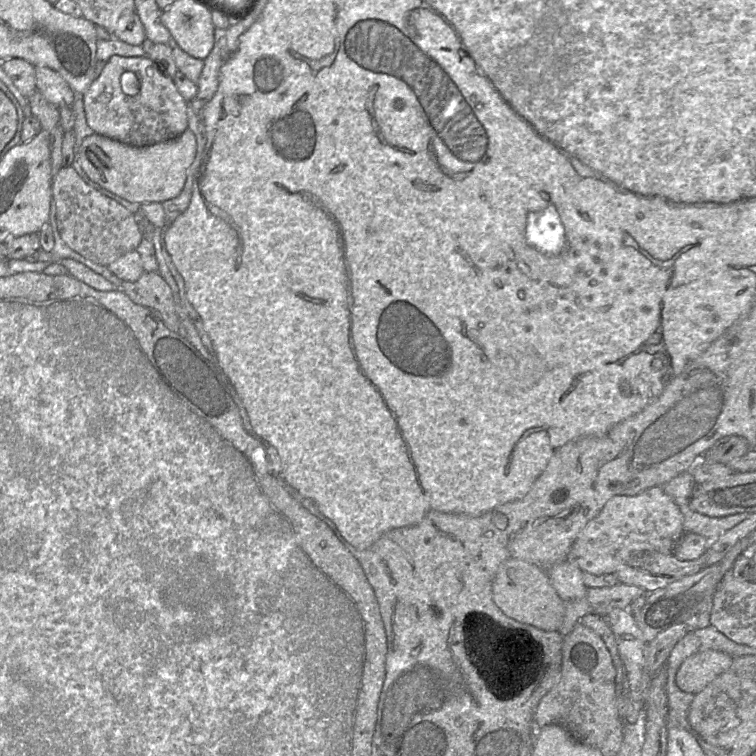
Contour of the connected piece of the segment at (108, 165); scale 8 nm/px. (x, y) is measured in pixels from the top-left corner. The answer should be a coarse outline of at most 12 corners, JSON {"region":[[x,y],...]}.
{"region":[[188,128],[134,147],[99,134],[78,161],[91,180],[140,204],[182,192],[196,152]]}

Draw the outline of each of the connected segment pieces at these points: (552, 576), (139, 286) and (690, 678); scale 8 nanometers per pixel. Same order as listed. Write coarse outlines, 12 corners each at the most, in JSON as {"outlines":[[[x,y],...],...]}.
{"outlines":[[[568,560],[546,573],[564,602],[585,597],[583,571]],[[158,272],[120,286],[178,333],[173,292]],[[705,650],[688,657],[677,686],[697,694],[734,658]]]}

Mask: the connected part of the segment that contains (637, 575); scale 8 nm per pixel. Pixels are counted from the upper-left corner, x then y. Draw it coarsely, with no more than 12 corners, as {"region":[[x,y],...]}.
{"region":[[632,552],[614,574],[651,592],[707,567],[706,552],[681,561],[673,553]]}

